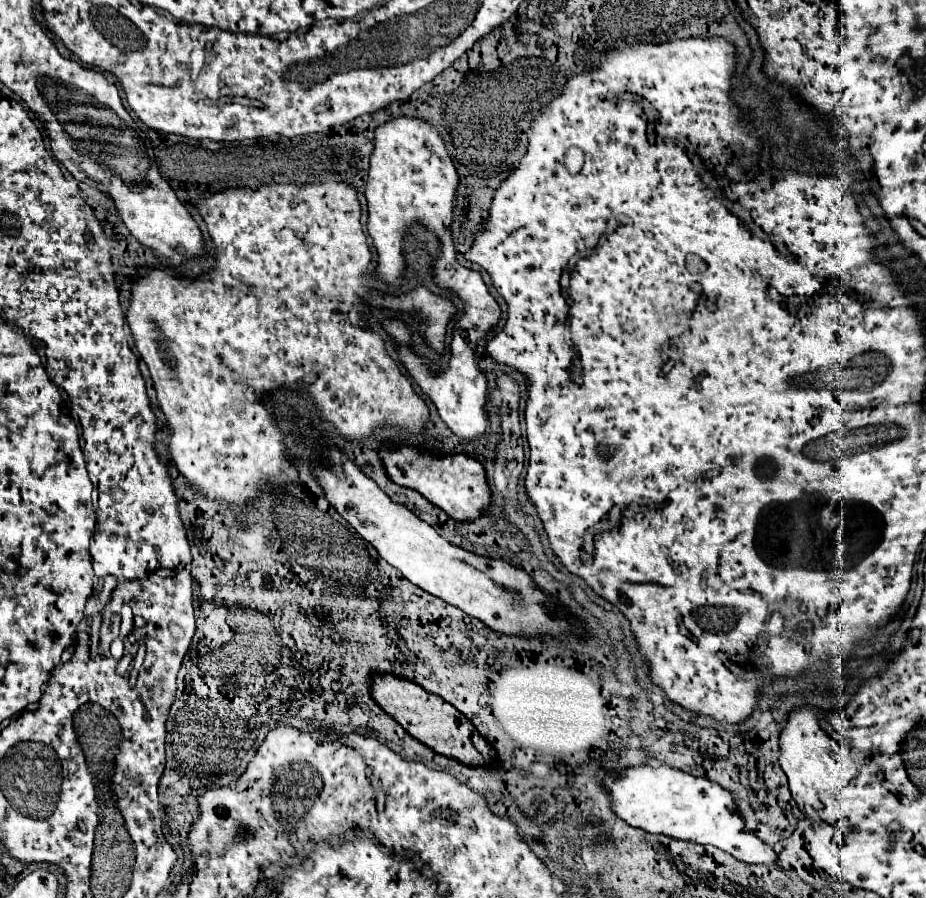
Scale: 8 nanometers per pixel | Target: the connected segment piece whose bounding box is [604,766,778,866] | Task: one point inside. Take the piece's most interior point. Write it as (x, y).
(663, 800)

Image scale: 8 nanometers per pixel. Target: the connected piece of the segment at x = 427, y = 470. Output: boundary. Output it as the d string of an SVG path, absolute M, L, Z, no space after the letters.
M382 446L380 454L388 476L392 476L396 484L420 490L424 498L428 498L456 522L474 522L490 506L490 486L486 480L486 470L478 460L466 454L434 458L428 452L420 452L418 448L412 446L398 450Z

